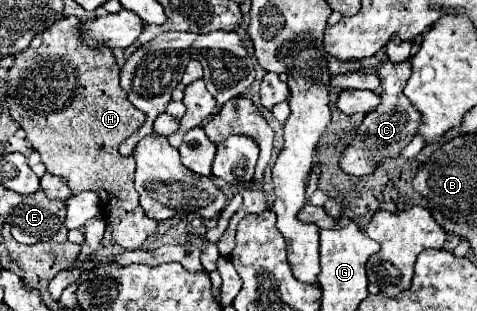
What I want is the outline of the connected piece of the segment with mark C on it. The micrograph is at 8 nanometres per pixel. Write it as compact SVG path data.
M386 61L382 67L380 67L380 105L378 109L370 111L362 125L358 127L356 131L356 137L354 141L348 145L346 153L342 155L340 159L340 167L344 173L350 173L350 175L370 175L374 171L374 167L386 159L386 157L398 157L398 151L402 147L406 147L406 143L416 135L416 129L418 129L418 123L420 123L420 115L418 111L412 107L412 103L406 99L404 95L404 87L406 87L406 81L410 79L410 63L400 63L400 65L394 65L390 61Z

